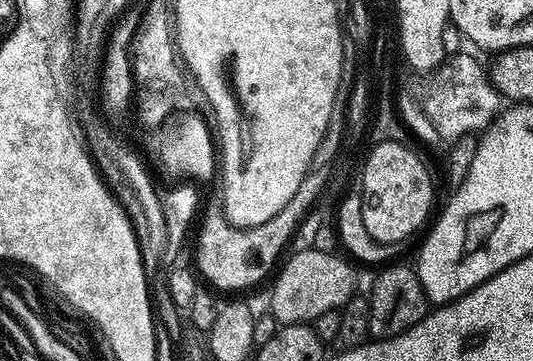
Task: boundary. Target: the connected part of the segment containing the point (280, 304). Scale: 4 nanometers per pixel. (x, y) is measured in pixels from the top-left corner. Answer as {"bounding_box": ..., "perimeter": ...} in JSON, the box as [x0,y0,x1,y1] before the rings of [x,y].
{"bounding_box":[270,253,356,325],"perimeter":[[[335,253],[300,255],[288,265],[288,271],[284,272],[284,275],[275,273],[276,285],[272,288],[270,315],[275,318],[277,325],[314,322],[322,314],[343,308],[346,301],[352,297],[355,289],[352,287],[356,284],[355,278],[352,277],[354,268],[340,264],[338,260],[333,259],[334,255]]]}

